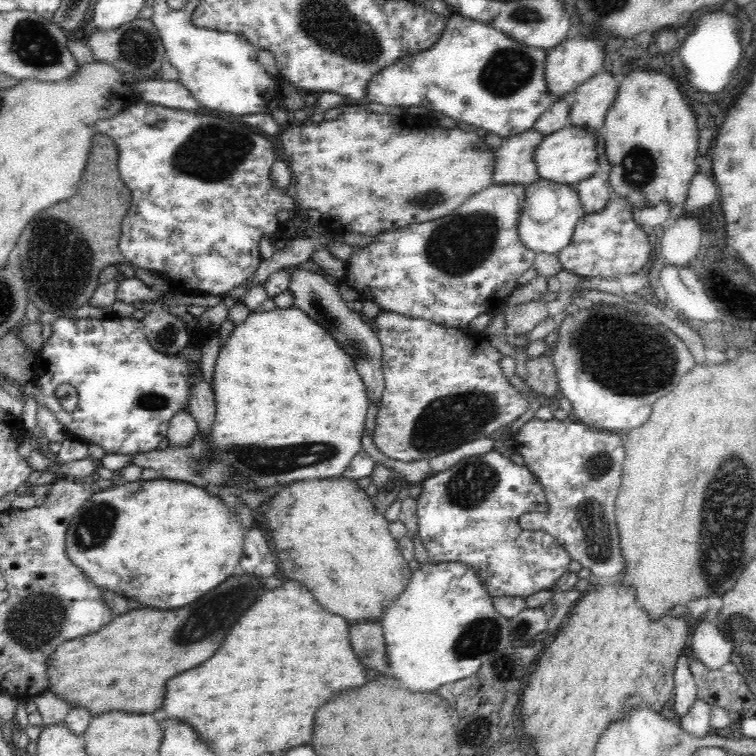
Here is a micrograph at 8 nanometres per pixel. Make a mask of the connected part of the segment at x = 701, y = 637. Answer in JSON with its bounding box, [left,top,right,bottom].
[688,620,733,670]

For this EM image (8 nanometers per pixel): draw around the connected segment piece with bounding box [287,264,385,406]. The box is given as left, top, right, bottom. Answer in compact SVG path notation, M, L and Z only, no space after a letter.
M296 264L287 268L291 279L288 292L293 293L295 297L293 306L300 308L316 324L326 328L330 336L334 337L336 344L348 356L352 356L352 360L354 360L354 364L356 364L356 368L368 388L370 402L378 406L382 400L385 380L381 363L382 345L376 333L367 325L365 318L362 319L360 314L353 311L350 304L341 298L338 285L329 278L314 271L300 269Z

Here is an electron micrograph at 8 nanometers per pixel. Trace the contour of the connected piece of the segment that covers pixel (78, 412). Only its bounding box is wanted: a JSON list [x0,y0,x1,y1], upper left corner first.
[33,315,210,454]

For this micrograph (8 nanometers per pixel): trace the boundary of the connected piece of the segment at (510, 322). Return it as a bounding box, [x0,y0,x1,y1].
[504,300,548,335]

